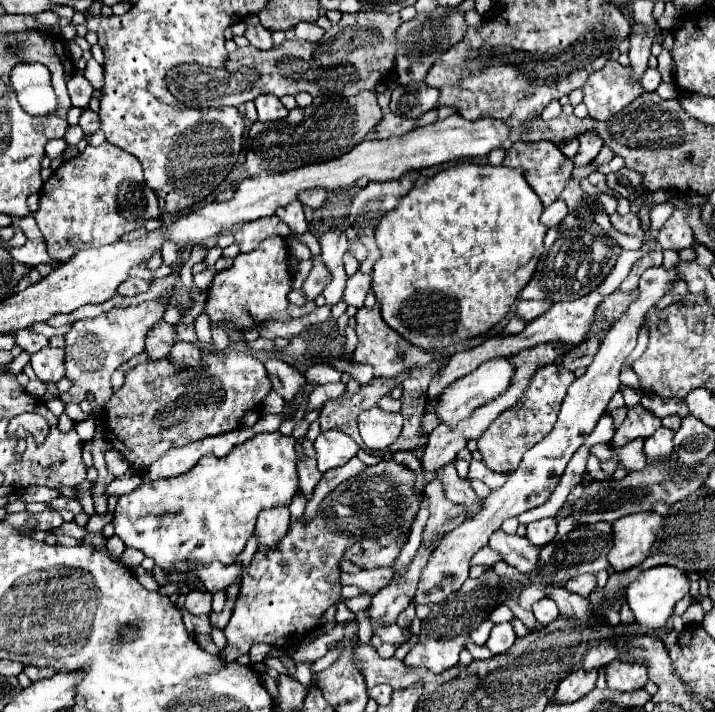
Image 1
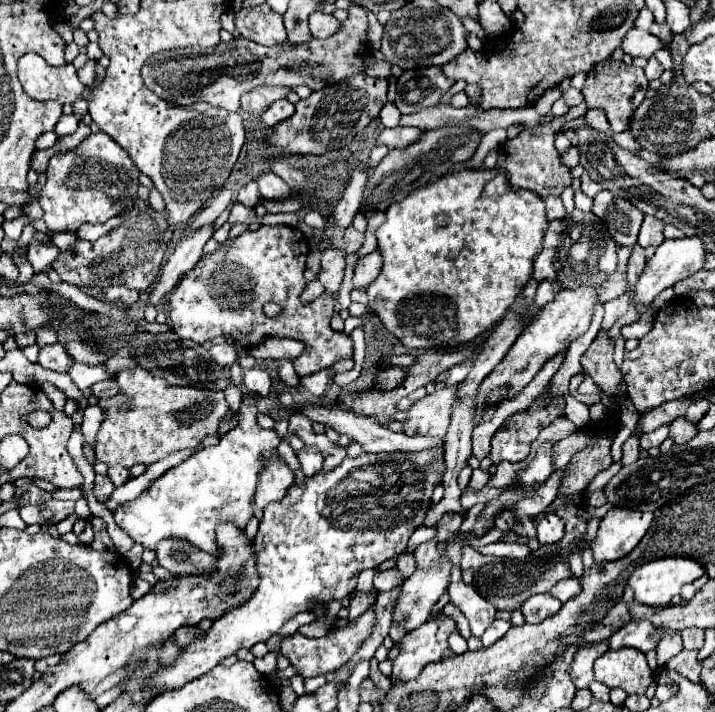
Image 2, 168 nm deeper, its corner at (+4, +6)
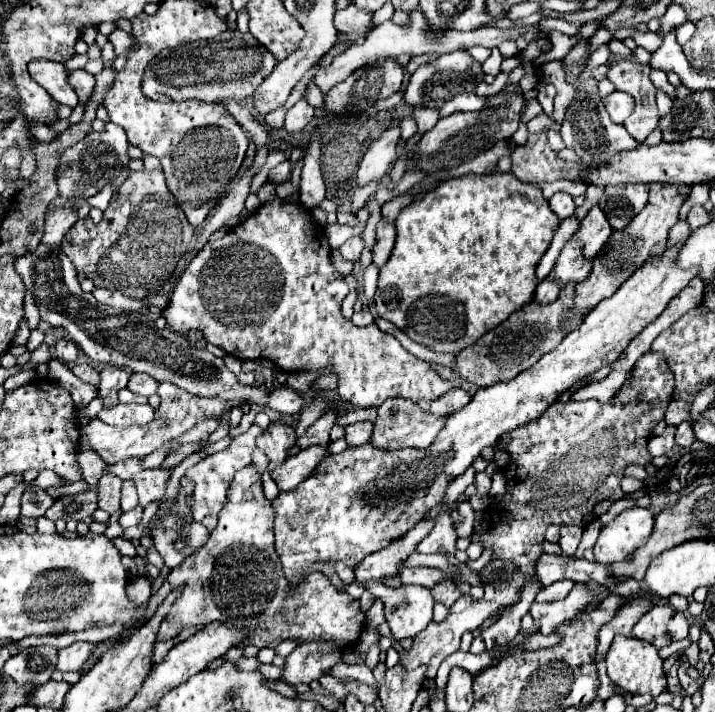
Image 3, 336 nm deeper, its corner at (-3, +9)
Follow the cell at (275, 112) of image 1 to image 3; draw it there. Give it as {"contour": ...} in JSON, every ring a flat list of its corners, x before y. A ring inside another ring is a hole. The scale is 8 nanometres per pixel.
{"contour":[[300,99,300,101,286,113,284,129,286,129,288,133,300,133,312,119,314,119,314,107,310,107,304,99]]}

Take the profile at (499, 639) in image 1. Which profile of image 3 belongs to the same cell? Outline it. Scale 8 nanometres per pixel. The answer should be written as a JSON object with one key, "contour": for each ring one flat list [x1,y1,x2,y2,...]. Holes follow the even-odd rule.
{"contour":[[536,581,526,583,524,589,522,589,522,593,520,593,524,597,518,603,514,603,512,607,508,607,494,625,490,625,486,631,482,631,480,637,484,639,484,643,486,643,488,649,492,649,494,645,510,643,518,635,518,631,520,631,520,619,528,613,530,605,532,605,532,595,536,595,538,591,540,591,540,583,536,583]]}

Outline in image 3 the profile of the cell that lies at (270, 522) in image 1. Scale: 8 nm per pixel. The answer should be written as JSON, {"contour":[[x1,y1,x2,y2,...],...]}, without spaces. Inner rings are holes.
{"contour":[[274,423,260,435,260,439,256,439,256,445,270,459,268,471,274,471,276,467,280,467,280,463,288,459,288,449,296,445,296,433,288,425]]}

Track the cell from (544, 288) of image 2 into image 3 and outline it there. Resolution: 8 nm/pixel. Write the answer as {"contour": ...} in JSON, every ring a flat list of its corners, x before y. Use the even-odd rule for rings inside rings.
{"contour":[[568,241,554,265,554,279,564,287,566,283,580,283,590,275,592,263,582,257,580,241]]}

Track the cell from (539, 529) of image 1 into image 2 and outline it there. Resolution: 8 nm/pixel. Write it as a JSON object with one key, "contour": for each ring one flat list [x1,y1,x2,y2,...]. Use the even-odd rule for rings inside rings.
{"contour":[[549,514,537,524,537,540,541,544,555,544,563,536,565,536,565,522,557,514]]}

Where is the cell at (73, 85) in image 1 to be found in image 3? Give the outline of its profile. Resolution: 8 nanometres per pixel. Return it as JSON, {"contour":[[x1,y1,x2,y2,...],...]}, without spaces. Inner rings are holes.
{"contour":[[34,59,32,63,28,63,28,73,60,105,68,105,72,109,78,105,78,95,74,87,70,87,68,83,70,73,64,63,48,61,48,59]]}

